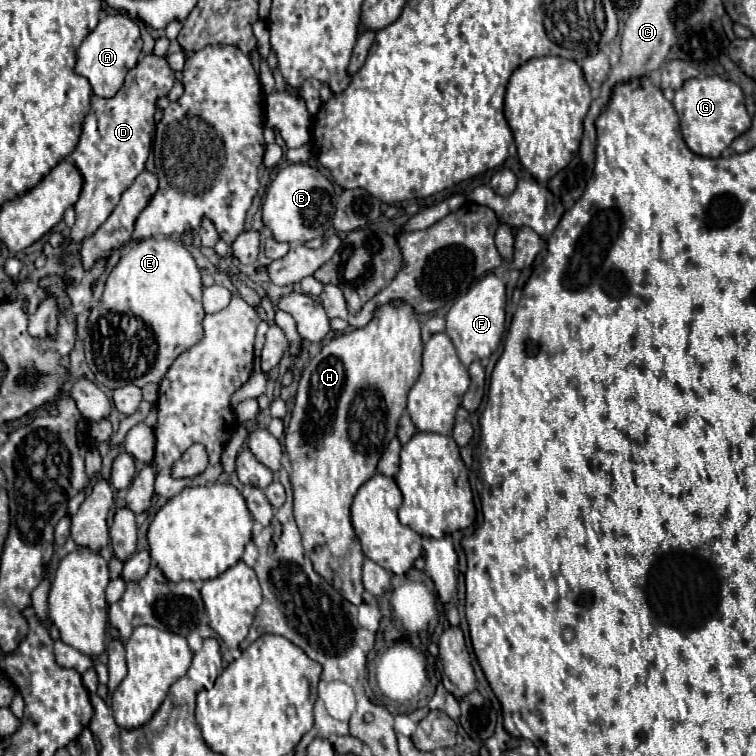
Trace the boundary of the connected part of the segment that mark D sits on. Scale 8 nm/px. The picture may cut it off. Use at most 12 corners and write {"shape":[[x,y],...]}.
{"shape":[[148,54],[92,96],[72,160],[84,176],[68,252],[116,208],[151,152],[174,70]]}

